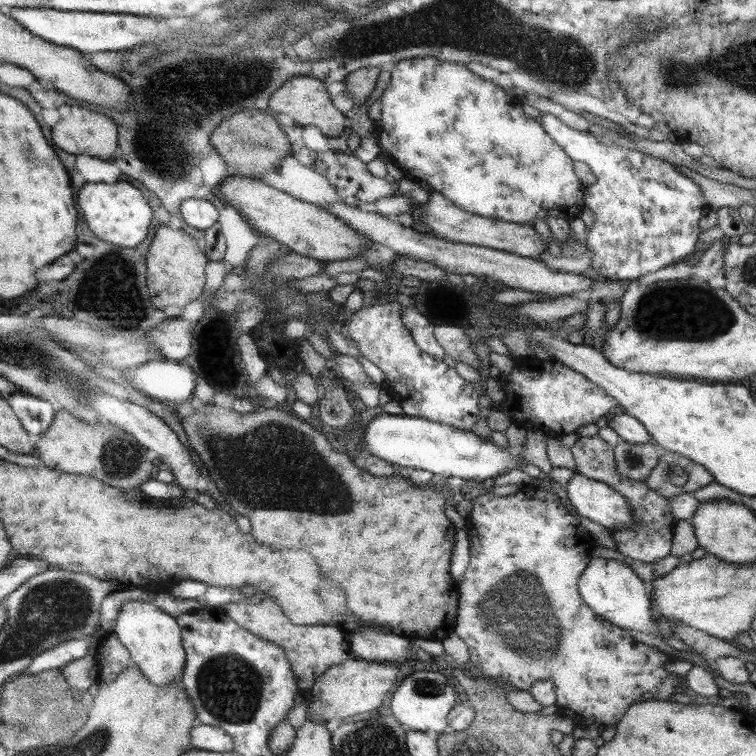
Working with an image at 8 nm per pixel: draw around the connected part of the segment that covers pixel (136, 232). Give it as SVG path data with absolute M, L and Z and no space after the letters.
M129 182L90 183L80 190L80 210L98 238L116 246L138 246L144 239L151 237L148 228L154 218L154 211L146 204L144 197Z

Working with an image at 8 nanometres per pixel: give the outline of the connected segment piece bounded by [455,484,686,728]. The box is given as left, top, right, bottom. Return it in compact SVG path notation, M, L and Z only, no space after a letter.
M524 485L520 486L516 494L508 496L498 496L492 492L480 495L472 500L472 510L468 515L468 527L470 526L470 562L462 579L458 582L459 589L459 610L458 624L455 632L468 646L470 653L469 665L475 665L485 674L488 679L496 680L500 684L508 686L510 689L530 690L530 686L538 680L552 680L556 686L557 708L576 722L580 728L588 728L592 724L603 724L606 726L616 725L622 720L623 714L627 712L632 704L658 700L668 701L672 694L676 693L676 688L681 686L680 680L686 679L686 676L680 676L672 671L668 671L664 664L676 660L674 656L660 651L658 647L646 645L634 639L629 633L620 627L607 625L607 623L591 607L584 602L579 593L579 579L588 566L588 556L590 550L594 550L596 542L590 538L590 535L584 532L581 521L577 518L576 512L570 513L570 510L561 502L560 497L551 489Z

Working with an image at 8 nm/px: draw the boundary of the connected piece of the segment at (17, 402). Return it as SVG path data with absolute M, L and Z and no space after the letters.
M17 392L11 395L7 402L11 403L12 409L23 423L24 429L34 440L46 432L54 420L56 411L46 400Z

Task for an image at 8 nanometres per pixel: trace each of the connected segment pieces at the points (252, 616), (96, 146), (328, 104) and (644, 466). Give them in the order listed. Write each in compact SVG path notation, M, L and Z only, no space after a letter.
M261 588L257 593L250 597L244 597L240 602L222 604L220 607L244 629L280 645L286 651L286 657L292 664L292 670L299 678L300 688L306 692L312 688L320 674L324 674L334 664L340 664L354 656L351 652L350 642L346 642L346 638L344 638L345 632L340 632L334 626L326 625L296 626L284 614L283 608L276 602L276 598L272 598L268 592L264 593Z
M79 103L60 105L58 107L60 120L52 128L52 142L56 142L58 148L64 148L66 152L76 156L88 155L92 158L108 161L119 152L118 127L109 115L104 111L94 108L88 110Z
M306 76L290 78L270 98L269 108L280 117L292 117L299 125L318 127L325 137L336 138L349 126L346 115L335 106L330 91L327 90L327 83L320 82L320 79L317 78Z
M650 438L646 444L620 441L615 446L616 470L632 480L645 480L660 461L658 444Z

